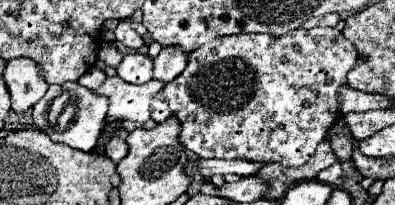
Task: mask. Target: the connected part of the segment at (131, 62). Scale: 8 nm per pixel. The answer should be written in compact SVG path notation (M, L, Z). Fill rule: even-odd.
M127 53L121 65L117 67L117 75L127 83L141 85L141 83L151 81L151 69L153 69L153 61L147 55Z

